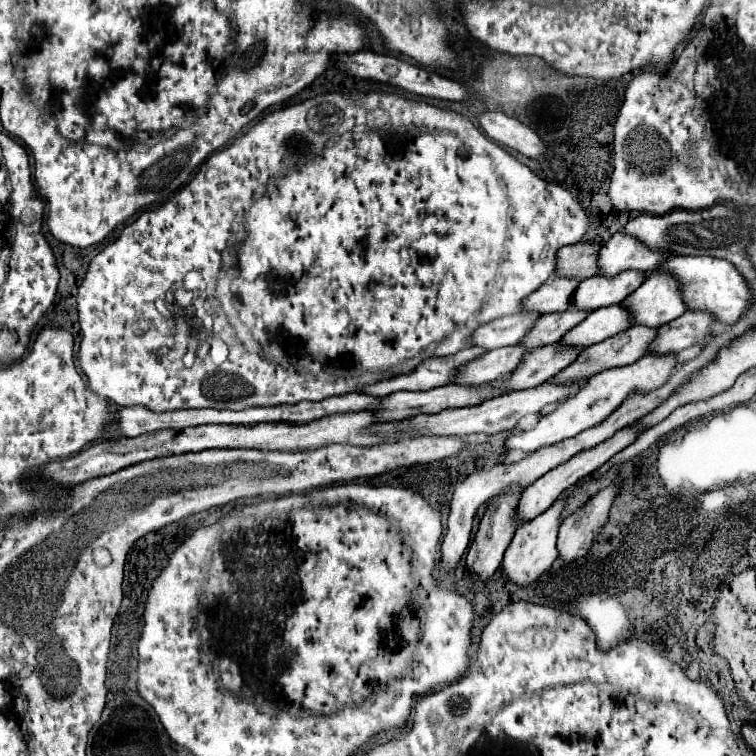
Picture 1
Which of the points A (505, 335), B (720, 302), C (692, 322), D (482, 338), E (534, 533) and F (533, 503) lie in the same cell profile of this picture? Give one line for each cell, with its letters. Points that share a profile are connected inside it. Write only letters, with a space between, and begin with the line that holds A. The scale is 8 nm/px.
A D
B
C
E
F

